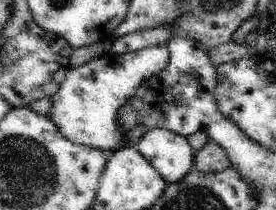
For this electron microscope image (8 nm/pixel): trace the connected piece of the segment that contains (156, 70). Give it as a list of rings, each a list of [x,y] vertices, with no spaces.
[[[166,44],[148,46],[126,55],[106,52],[90,63],[69,70],[60,89],[51,97],[53,107],[48,116],[58,126],[60,133],[72,143],[114,153],[127,146],[127,131],[118,122],[120,107],[129,103],[141,83],[159,74],[169,64],[169,59]]]

